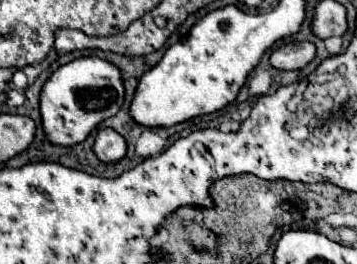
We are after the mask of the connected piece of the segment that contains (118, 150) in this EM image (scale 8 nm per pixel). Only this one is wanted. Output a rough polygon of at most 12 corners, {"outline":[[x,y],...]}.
{"outline":[[99,129],[93,151],[99,161],[115,163],[125,155],[125,139]]}

